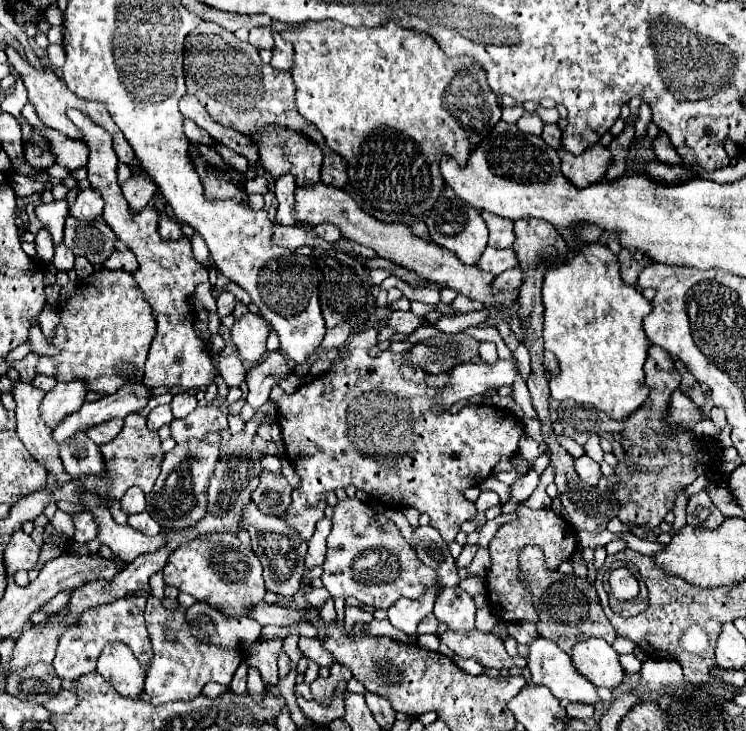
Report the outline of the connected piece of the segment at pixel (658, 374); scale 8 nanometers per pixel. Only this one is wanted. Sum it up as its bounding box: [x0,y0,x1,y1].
[612,346,728,528]

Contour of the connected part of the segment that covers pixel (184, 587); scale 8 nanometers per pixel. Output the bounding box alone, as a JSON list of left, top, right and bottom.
[164,532,266,616]

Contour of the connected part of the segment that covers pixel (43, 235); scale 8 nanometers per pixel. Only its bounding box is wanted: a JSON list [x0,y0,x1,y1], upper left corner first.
[36,228,54,262]

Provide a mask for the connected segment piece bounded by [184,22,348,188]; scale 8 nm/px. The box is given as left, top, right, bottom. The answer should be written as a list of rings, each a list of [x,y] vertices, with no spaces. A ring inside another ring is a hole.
[[[202,22],[198,30],[194,30],[186,38],[184,64],[188,92],[200,100],[212,120],[244,134],[258,134],[268,126],[280,126],[300,134],[308,134],[308,138],[312,138],[324,152],[322,184],[342,188],[348,182],[344,158],[328,150],[324,138],[318,136],[320,132],[316,130],[316,126],[312,126],[298,114],[294,104],[296,86],[292,76],[288,72],[274,70],[270,64],[264,64],[252,44],[240,42],[232,32],[212,22]]]

